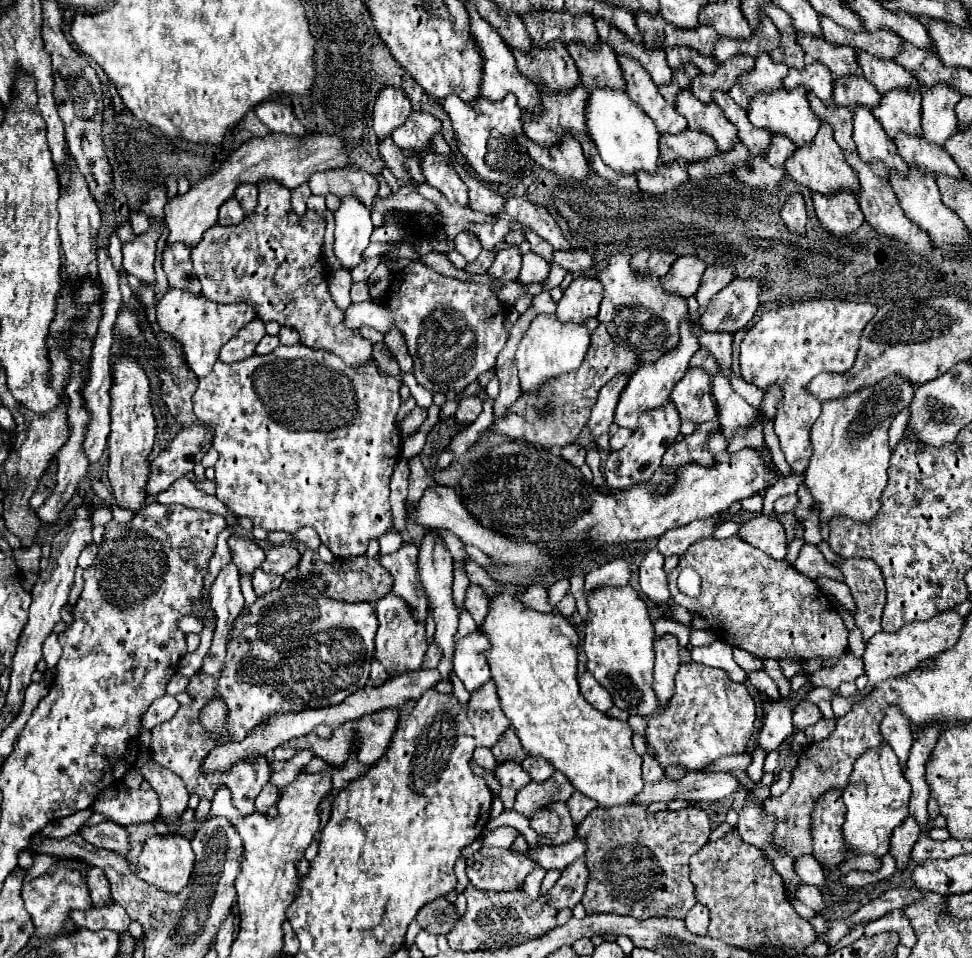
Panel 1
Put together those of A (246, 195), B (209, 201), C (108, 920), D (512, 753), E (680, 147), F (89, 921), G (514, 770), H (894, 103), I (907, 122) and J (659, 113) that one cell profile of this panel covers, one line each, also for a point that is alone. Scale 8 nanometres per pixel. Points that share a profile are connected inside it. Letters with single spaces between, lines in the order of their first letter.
A
B
C F
D
E
G
H I
J

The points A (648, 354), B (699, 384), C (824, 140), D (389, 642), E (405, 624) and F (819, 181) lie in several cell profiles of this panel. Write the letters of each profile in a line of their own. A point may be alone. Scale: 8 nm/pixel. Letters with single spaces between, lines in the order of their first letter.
A
B
C F
D E

